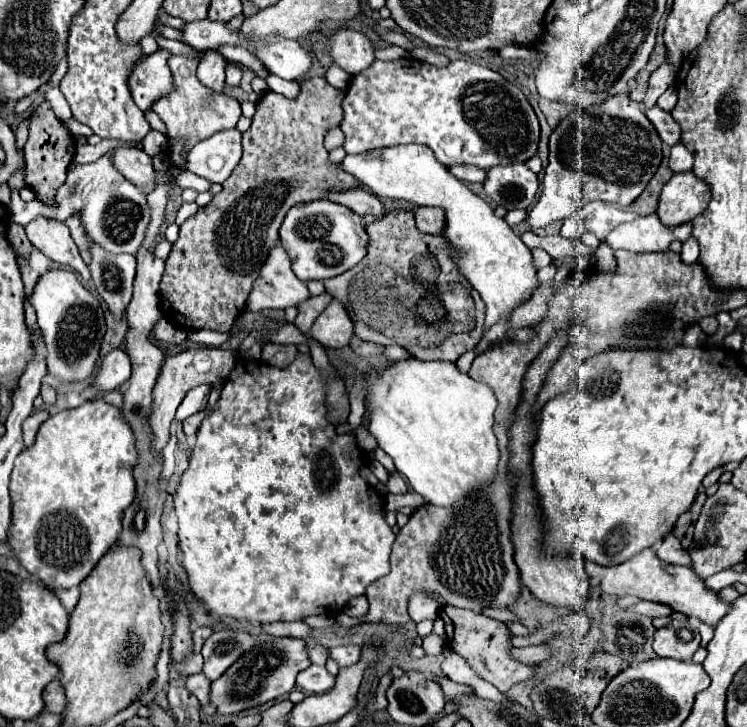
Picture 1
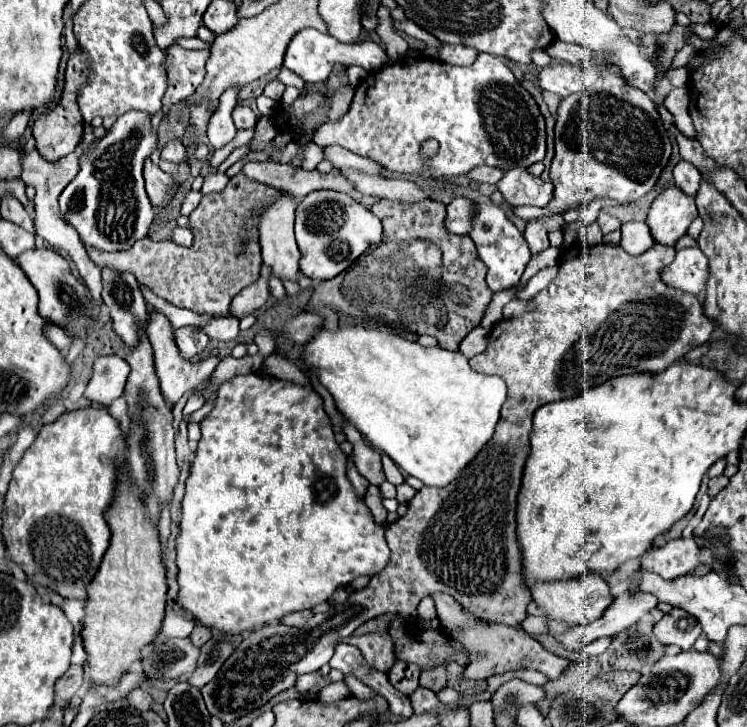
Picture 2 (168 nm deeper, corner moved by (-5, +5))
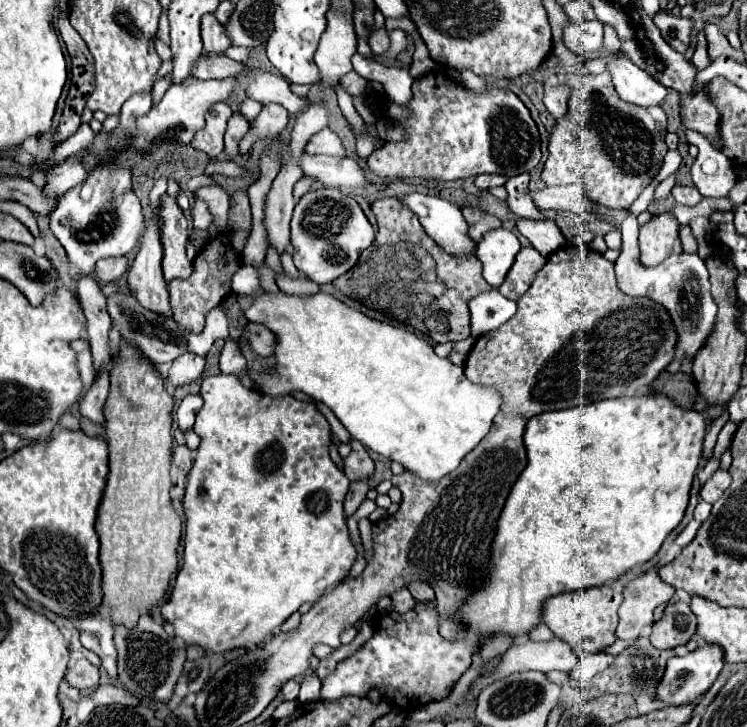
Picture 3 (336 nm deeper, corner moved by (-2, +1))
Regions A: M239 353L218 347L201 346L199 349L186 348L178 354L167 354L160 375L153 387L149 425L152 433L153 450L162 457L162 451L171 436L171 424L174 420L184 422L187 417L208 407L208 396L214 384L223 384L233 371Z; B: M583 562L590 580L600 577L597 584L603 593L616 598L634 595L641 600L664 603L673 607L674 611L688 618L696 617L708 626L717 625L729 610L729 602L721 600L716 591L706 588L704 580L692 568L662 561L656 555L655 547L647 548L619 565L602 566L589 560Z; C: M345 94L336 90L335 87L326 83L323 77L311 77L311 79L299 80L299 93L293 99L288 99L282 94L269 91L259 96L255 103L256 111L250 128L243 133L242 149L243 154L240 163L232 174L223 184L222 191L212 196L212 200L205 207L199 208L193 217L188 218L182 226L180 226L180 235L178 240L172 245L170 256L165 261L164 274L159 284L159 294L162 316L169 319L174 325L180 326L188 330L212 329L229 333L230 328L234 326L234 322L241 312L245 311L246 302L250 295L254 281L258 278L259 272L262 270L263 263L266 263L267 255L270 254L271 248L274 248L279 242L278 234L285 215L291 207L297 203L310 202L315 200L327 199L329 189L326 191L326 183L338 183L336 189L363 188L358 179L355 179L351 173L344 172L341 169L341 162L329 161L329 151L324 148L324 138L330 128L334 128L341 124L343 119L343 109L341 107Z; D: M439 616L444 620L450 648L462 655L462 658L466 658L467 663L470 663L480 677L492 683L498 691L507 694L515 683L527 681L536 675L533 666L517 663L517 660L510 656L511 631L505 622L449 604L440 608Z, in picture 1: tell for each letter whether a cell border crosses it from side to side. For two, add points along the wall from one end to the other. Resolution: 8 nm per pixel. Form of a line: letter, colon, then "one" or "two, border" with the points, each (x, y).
A: two, border (212, 385), (203, 383), (194, 386), (179, 403), (174, 413), (175, 419)
B: one
C: one
D: one

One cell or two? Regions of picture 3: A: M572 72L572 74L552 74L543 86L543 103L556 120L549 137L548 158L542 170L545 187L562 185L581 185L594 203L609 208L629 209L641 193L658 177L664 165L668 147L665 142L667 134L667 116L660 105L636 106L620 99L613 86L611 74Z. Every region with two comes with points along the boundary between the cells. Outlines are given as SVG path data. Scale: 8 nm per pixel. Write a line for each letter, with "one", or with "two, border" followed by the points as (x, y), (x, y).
A: two, border (546, 83), (565, 84), (570, 90), (566, 111), (555, 119)

